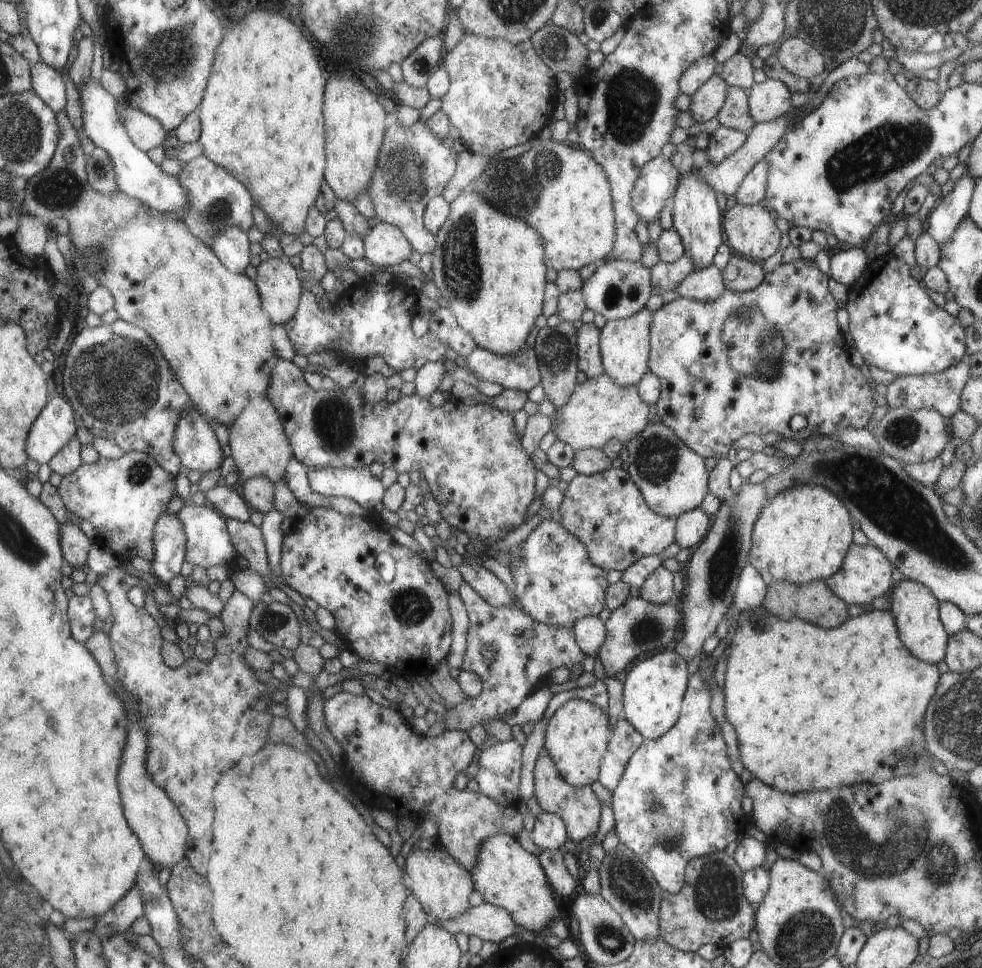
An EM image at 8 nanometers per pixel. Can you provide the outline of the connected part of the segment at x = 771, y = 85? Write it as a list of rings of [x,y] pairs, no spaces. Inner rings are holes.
[[[766,78],[748,88],[747,111],[755,123],[774,121],[791,110],[791,95],[786,83]]]

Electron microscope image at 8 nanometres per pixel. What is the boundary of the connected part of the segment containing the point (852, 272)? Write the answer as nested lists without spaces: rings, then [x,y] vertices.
[[[852,247],[832,255],[826,264],[825,273],[835,282],[849,287],[855,278],[861,276],[869,261],[870,258],[864,254],[862,248]]]

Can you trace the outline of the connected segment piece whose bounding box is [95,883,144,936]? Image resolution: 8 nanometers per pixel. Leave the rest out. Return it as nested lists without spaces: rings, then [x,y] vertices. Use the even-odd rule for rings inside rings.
[[[135,883],[134,888],[109,913],[98,919],[95,930],[99,934],[107,934],[107,936],[111,936],[115,932],[126,932],[143,913],[140,888]]]

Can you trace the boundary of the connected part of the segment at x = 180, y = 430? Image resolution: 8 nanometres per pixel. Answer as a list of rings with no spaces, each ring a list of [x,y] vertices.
[[[191,407],[183,409],[182,413],[178,416],[178,420],[174,426],[173,449],[185,468],[197,470],[201,475],[204,472],[217,468],[224,459],[223,452],[219,448],[219,444],[217,444],[217,440],[213,434],[213,429],[207,424],[206,419],[200,412]]]

